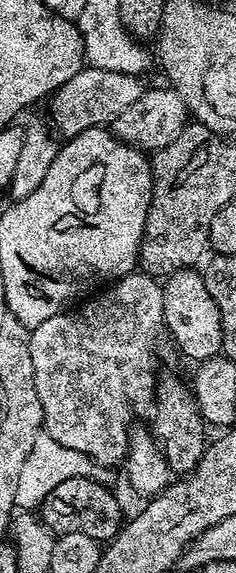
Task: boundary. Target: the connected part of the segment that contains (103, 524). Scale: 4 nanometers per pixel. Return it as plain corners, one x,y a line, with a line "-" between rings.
71,477
71,481
63,481
55,485
47,493
47,497
41,502
39,519
49,528
54,536
66,535
67,533
87,533
87,537
98,541
108,541
115,538
123,526
121,519
121,503
104,487
104,482
89,477

